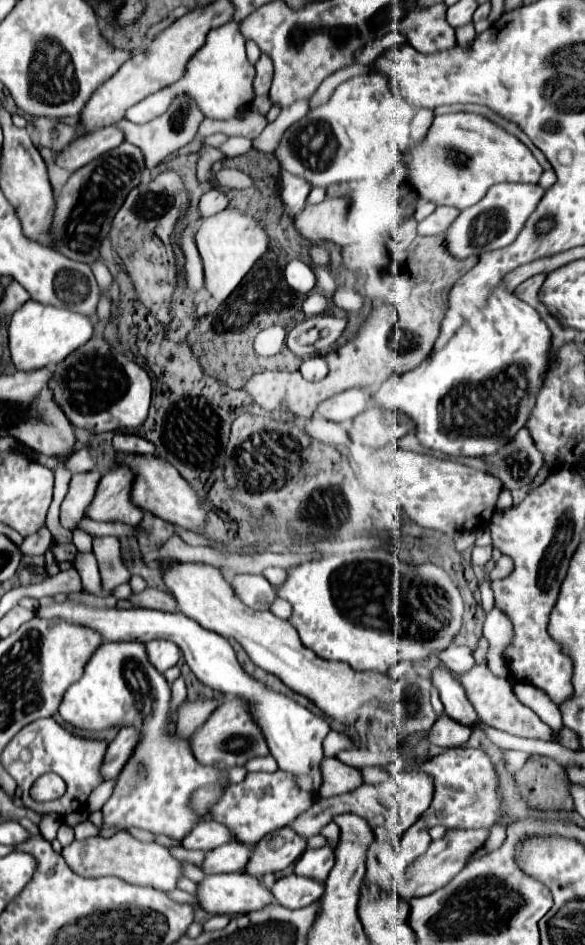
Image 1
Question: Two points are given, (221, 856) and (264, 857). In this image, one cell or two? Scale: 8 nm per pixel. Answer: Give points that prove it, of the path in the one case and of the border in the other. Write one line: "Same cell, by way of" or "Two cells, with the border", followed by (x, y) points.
Two cells, with the border (243, 872), (243, 870), (247, 868), (247, 864), (249, 863), (249, 860), (251, 860), (251, 856), (253, 855), (253, 846)

